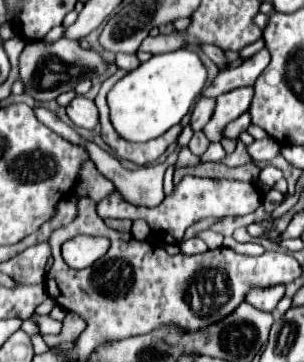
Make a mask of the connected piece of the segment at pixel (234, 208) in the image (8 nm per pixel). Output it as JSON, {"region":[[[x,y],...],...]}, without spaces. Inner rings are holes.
{"region":[[[185,176],[179,186],[175,186],[169,195],[165,196],[161,204],[155,208],[137,207],[125,202],[119,192],[111,194],[109,198],[97,204],[97,212],[101,218],[107,219],[144,219],[151,230],[167,244],[179,244],[185,230],[203,218],[225,218],[225,216],[243,216],[255,212],[261,206],[261,192],[253,182],[239,182],[239,180],[217,180],[217,178],[195,178]]]}

